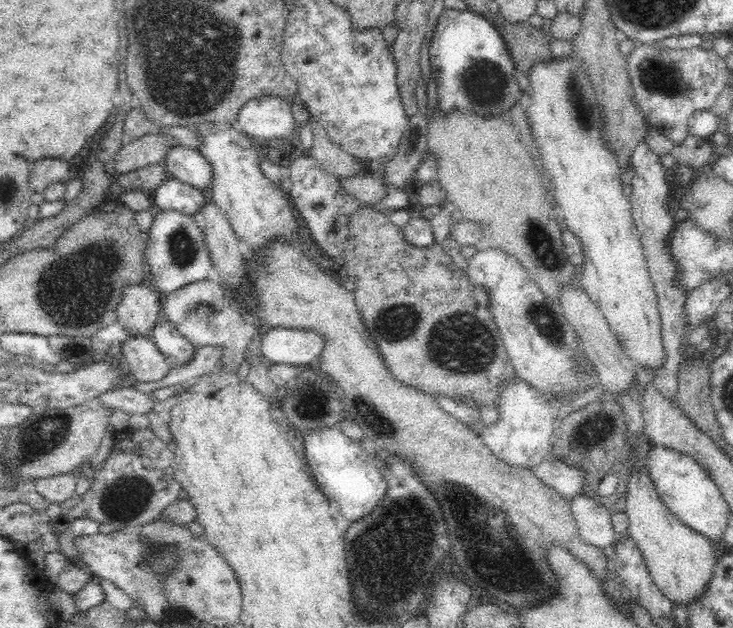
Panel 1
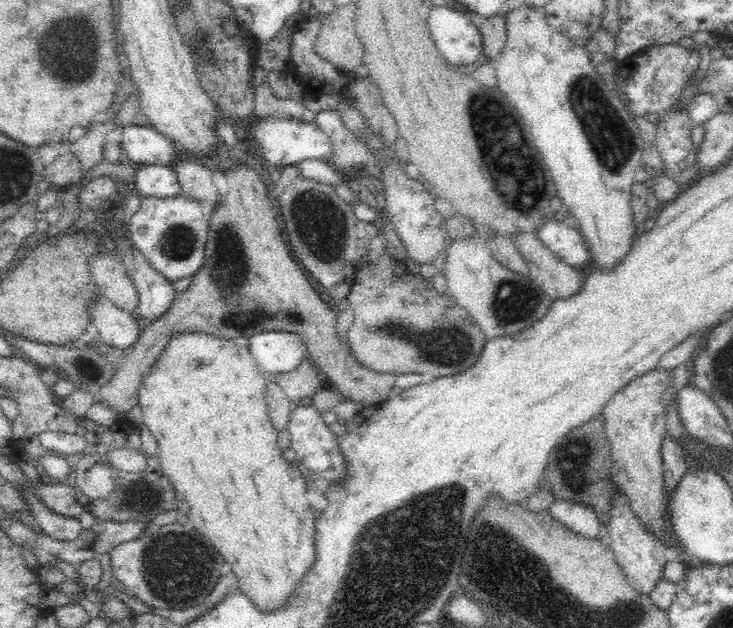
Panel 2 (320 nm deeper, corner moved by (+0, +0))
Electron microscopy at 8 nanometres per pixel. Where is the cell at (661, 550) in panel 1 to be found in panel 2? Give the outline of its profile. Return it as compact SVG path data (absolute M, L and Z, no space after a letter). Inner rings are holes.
M656 368L652 369L651 372L643 373L641 376L634 378L627 386L618 390L601 411L605 438L609 441L611 450L611 461L618 468L615 482L623 490L623 494L628 496L630 508L632 508L632 512L636 513L638 520L641 520L645 528L653 530L668 548L670 558L672 558L672 553L671 548L666 543L668 542L666 530L672 530L672 527L670 527L668 519L662 519L662 516L667 514L667 508L665 508L664 494L666 494L666 487L664 487L661 448L663 438L666 436L665 422L667 413L664 404L662 404L662 397L666 393L666 389L673 385L671 378L671 370L668 369Z

